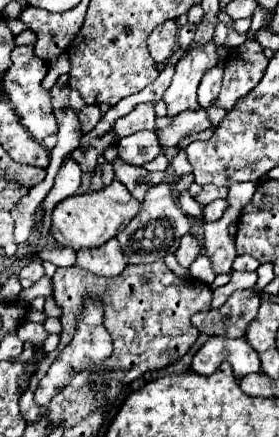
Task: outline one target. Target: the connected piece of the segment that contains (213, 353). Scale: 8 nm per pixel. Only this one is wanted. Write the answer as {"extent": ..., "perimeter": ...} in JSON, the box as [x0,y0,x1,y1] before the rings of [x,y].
{"extent":[192,338,260,378],"perimeter":[[[210,338],[194,356],[192,370],[202,376],[210,376],[222,362],[230,362],[234,376],[244,378],[246,374],[260,372],[260,358],[246,338]]]}

